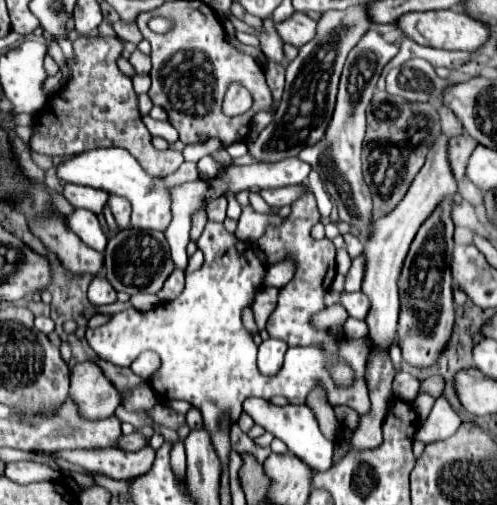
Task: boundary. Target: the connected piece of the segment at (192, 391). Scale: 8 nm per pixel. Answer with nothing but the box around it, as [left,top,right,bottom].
[86,222,370,472]

